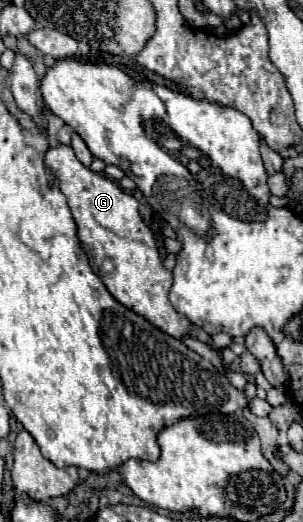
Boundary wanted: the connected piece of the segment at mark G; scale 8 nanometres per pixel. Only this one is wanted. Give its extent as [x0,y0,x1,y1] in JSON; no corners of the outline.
[46,145,192,339]

